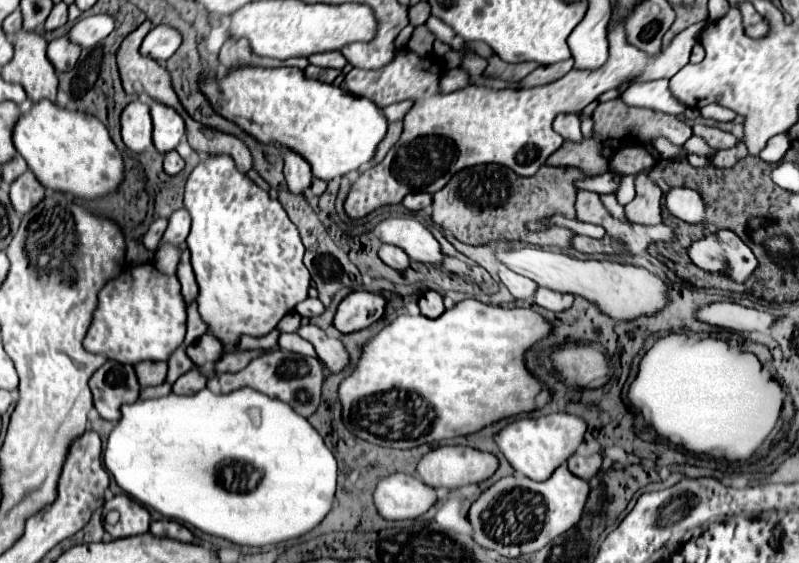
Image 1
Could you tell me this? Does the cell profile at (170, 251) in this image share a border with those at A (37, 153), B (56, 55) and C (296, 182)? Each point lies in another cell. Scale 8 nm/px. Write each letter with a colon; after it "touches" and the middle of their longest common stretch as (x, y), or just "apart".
A: apart
B: apart
C: apart

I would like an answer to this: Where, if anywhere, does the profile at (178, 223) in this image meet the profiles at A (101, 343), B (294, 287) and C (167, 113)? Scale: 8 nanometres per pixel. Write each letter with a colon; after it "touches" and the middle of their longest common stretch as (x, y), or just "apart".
A: apart
B: touches (190, 223)
C: apart

